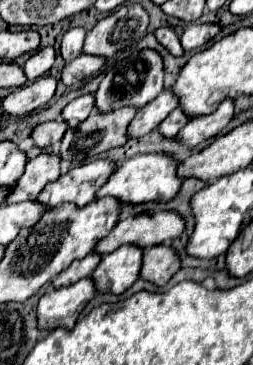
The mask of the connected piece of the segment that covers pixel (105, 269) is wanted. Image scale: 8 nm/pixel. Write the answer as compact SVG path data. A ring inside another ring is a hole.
M124 246L124 248L118 248L116 252L104 254L98 268L92 274L96 288L98 290L110 288L114 294L122 294L138 280L142 256L144 256L144 250L132 248L132 246Z

